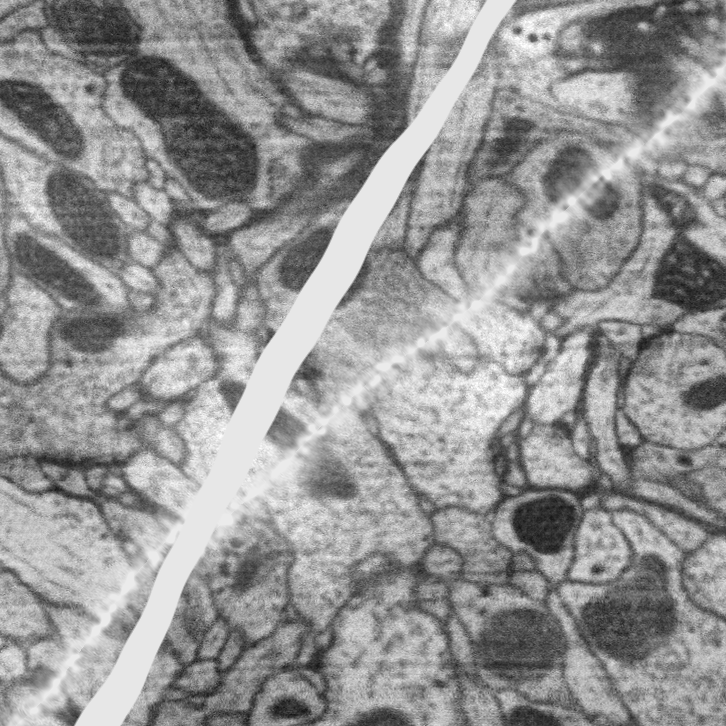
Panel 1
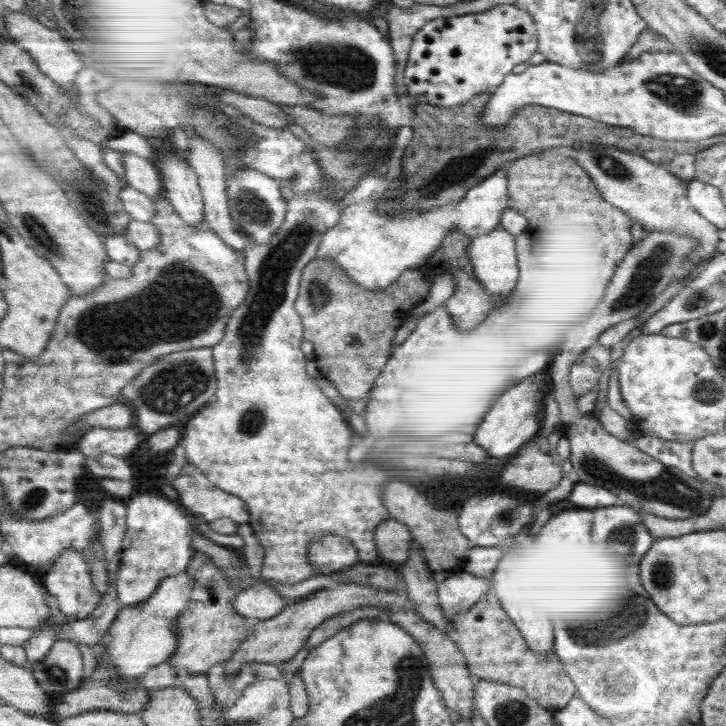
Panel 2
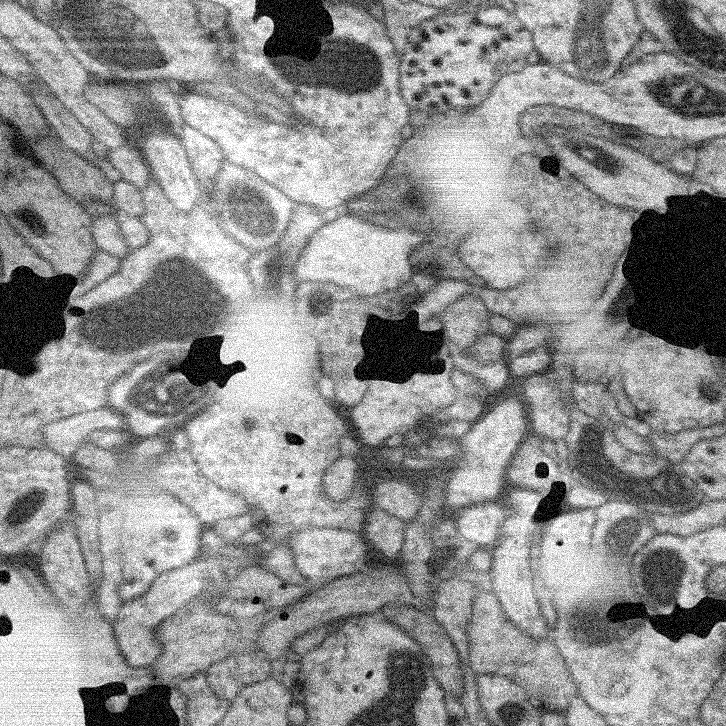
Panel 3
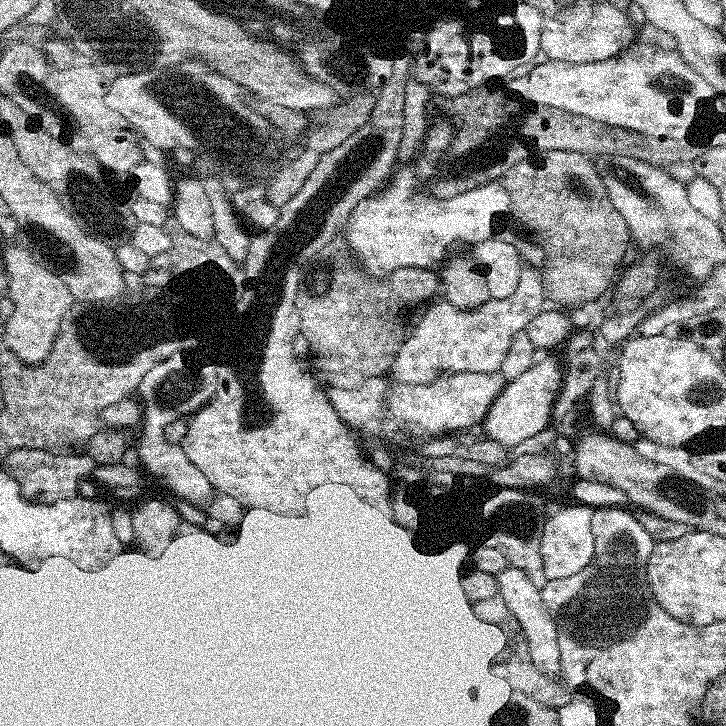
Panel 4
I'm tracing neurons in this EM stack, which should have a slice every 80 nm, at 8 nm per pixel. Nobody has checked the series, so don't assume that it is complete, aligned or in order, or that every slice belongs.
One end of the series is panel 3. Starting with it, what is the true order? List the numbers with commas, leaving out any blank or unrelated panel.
3, 2, 4, 1

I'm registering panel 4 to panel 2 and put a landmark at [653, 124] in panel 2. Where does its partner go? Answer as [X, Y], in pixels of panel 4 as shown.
[653, 124]

